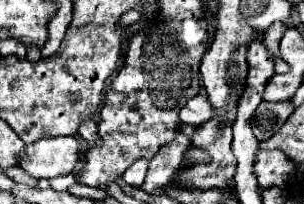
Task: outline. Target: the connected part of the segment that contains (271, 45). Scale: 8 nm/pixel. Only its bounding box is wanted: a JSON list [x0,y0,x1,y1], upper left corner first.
[265,23,287,57]

